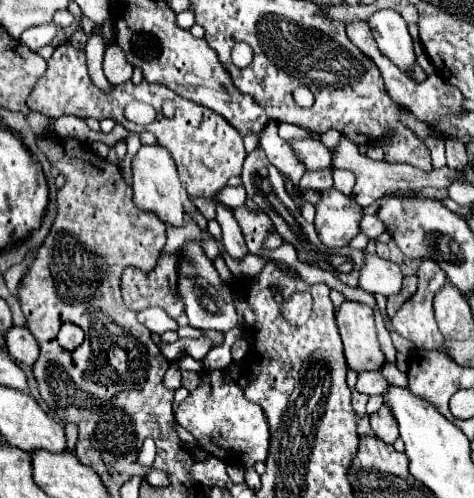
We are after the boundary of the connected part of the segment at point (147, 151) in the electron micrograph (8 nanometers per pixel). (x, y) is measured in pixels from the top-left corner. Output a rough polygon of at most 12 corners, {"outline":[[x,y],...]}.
{"outline":[[160,146],[132,160],[134,204],[182,226],[180,180]]}

